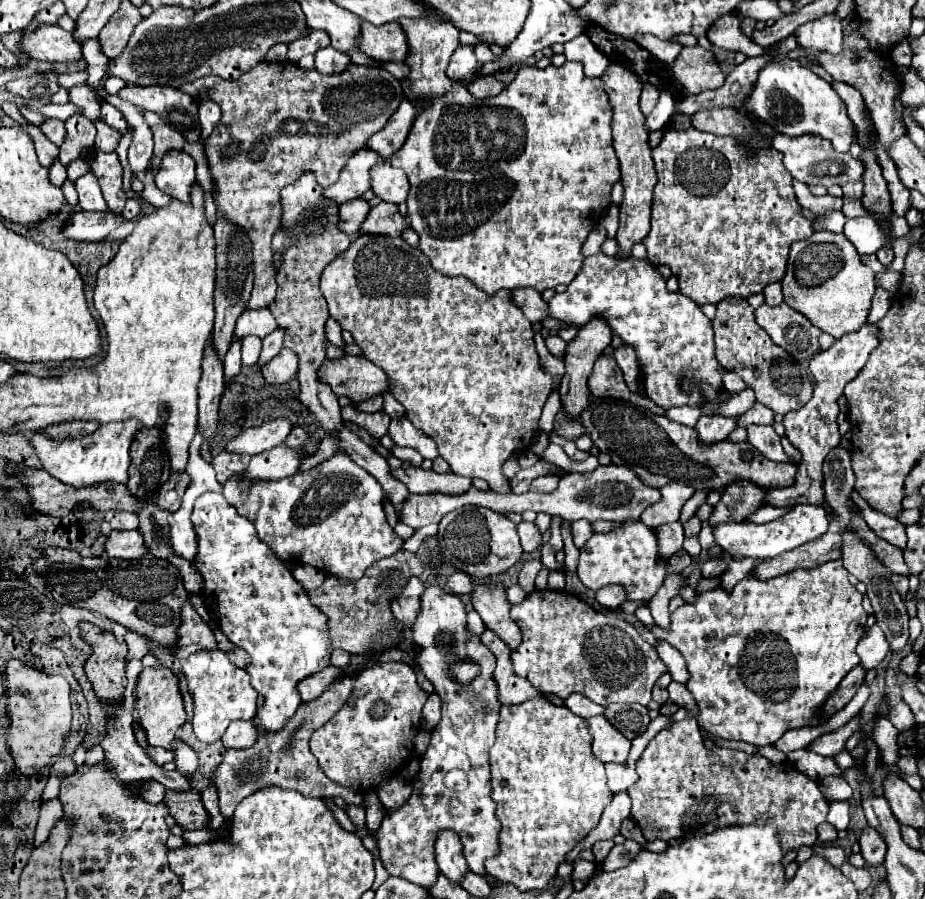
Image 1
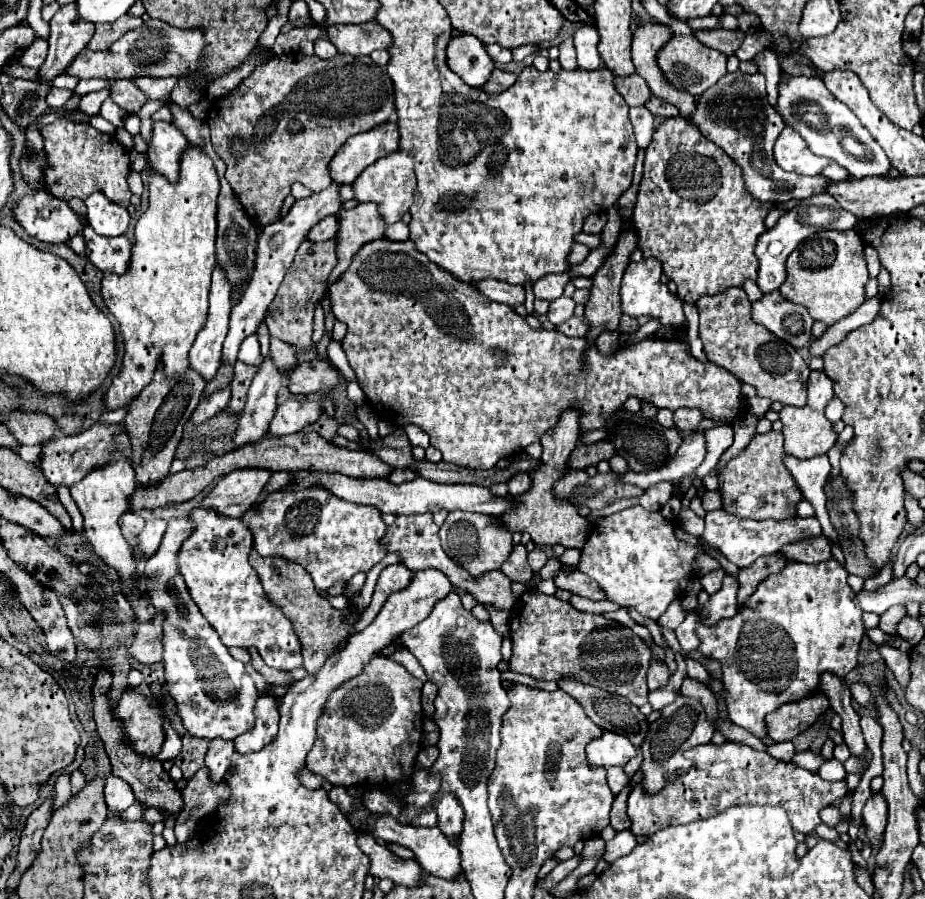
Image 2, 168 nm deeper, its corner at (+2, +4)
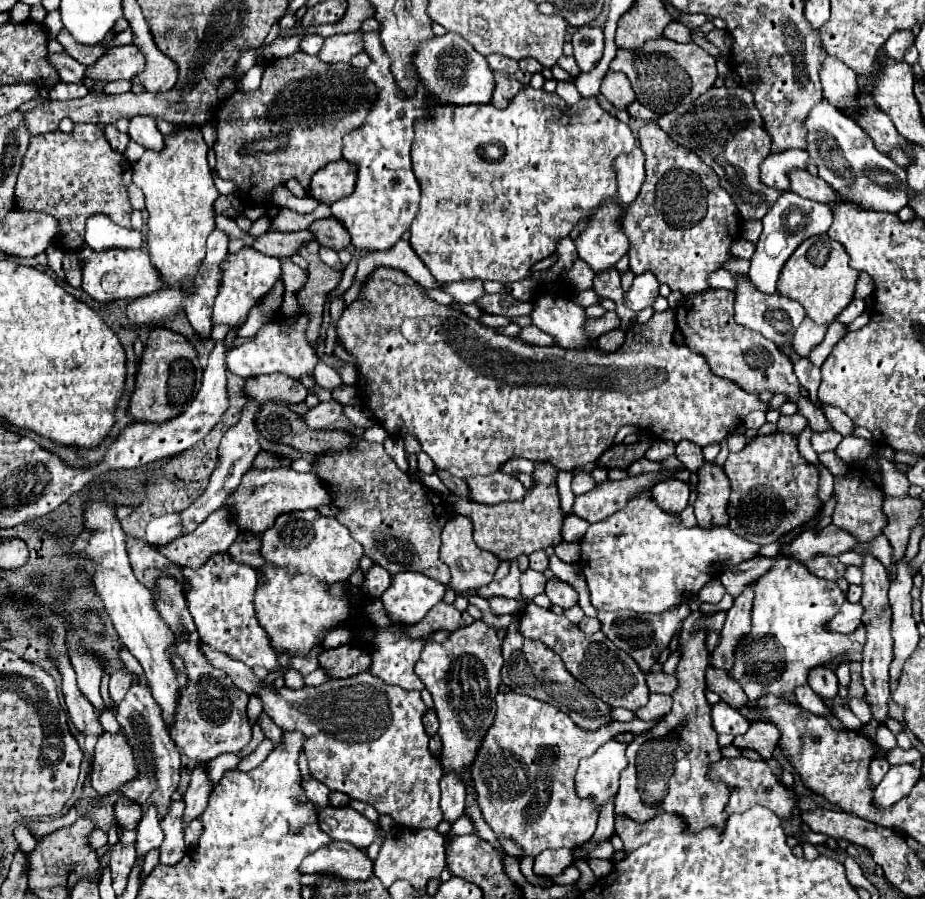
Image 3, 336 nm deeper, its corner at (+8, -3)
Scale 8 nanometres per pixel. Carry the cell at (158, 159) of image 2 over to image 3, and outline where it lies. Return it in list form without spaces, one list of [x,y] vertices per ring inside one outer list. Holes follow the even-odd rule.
[[[132,117],[128,133],[136,143],[144,145],[146,149],[162,149],[164,145],[164,135],[156,129],[154,119],[150,117]]]

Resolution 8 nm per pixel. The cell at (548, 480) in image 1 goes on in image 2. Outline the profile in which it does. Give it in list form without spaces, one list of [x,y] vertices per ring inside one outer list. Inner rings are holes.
[[[518,472],[516,476],[512,476],[512,480],[508,482],[508,486],[510,486],[510,494],[512,496],[522,496],[522,494],[526,494],[530,490],[532,478],[526,472]]]

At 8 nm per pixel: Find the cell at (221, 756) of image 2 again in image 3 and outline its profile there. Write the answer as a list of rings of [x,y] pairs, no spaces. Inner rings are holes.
[[[198,763],[196,769],[192,771],[192,779],[188,785],[188,791],[184,793],[184,825],[190,821],[198,819],[206,805],[208,805],[208,795],[210,795],[210,781],[206,781],[206,773],[202,773],[202,765]]]

